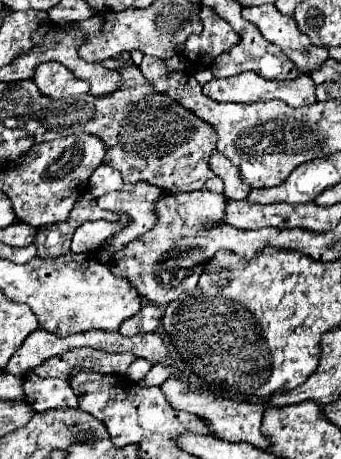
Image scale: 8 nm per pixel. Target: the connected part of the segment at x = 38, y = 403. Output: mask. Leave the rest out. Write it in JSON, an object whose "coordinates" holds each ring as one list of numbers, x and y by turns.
{"coordinates":[[34,372,24,376,26,402,34,412,46,412,54,408,76,408,78,398,66,380,40,378]]}

